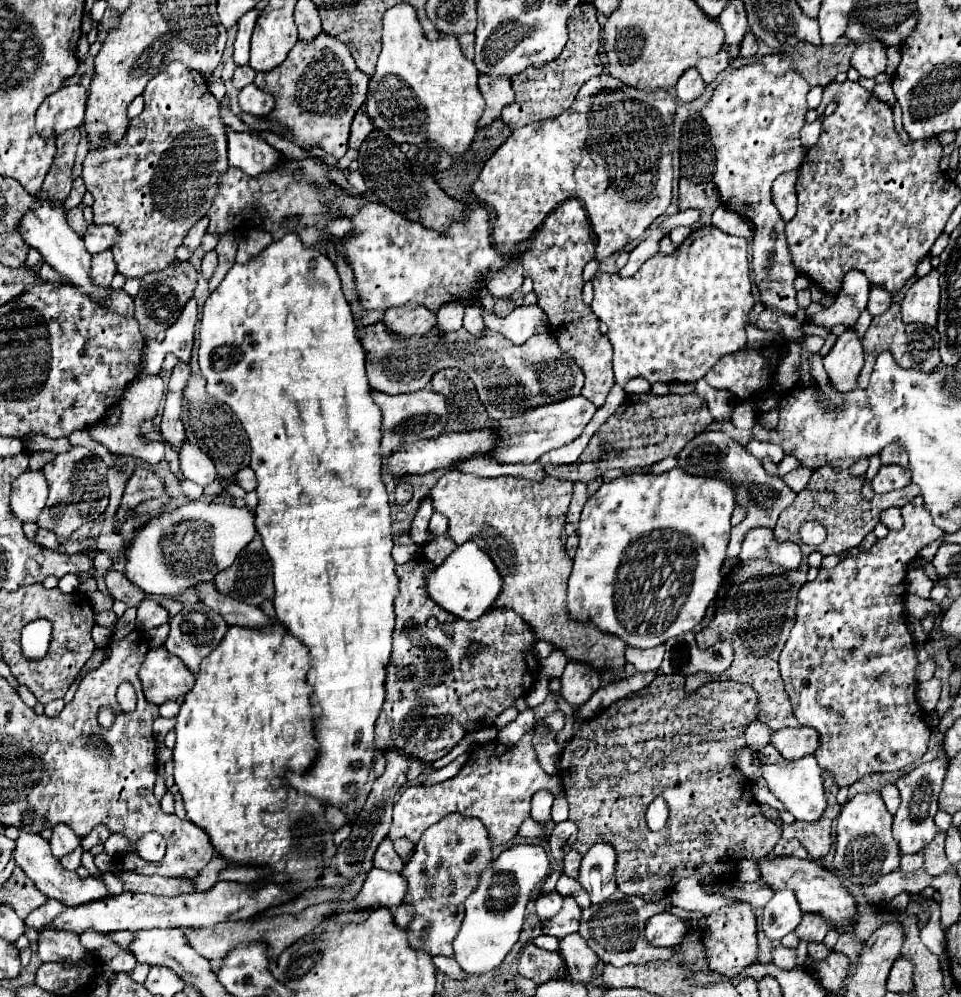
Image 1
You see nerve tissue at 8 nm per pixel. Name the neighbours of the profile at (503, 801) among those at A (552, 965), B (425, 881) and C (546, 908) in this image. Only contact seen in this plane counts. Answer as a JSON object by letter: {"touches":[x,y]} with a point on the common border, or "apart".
{"A":"apart","B":{"touches":[462,817]},"C":"apart"}

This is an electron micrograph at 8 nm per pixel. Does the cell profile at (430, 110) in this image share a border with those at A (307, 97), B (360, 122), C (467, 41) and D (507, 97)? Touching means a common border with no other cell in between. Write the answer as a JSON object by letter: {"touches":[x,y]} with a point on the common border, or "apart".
{"A":{"touches":[367,92]},"B":{"touches":[369,117]},"C":{"touches":[462,51]},"D":{"touches":[484,100]}}

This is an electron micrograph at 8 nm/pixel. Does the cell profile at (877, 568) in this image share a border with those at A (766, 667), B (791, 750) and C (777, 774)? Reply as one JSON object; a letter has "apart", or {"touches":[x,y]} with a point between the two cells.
{"A":{"touches":[779,658]},"B":{"touches":[818,734]},"C":{"touches":[818,764]}}

